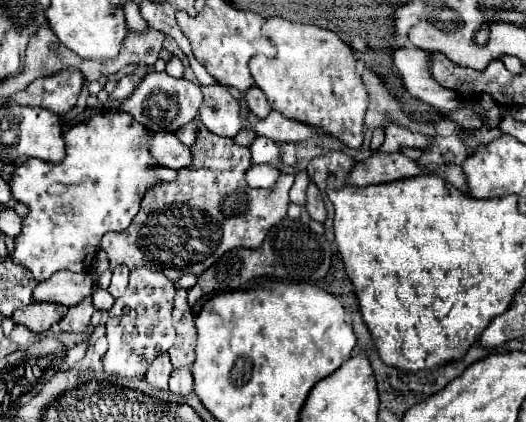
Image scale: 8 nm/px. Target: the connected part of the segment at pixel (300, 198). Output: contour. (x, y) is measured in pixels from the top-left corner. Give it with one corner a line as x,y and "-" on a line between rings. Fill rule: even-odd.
297,169
295,182
289,192
291,202
297,203
301,208
306,208
306,189
310,179
306,170

